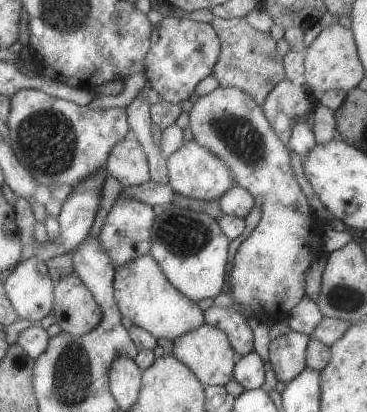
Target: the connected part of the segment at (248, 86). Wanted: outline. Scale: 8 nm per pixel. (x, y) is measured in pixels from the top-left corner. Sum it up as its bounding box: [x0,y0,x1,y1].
[212,18,286,106]

